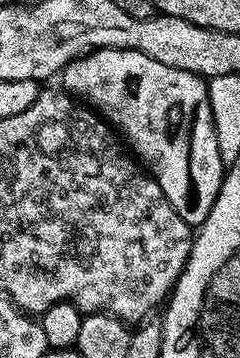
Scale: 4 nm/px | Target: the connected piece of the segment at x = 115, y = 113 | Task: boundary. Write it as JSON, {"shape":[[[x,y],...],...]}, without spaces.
{"shape":[[[92,50],[71,60],[63,68],[60,81],[61,89],[67,94],[84,100],[85,105],[97,111],[111,127],[121,131],[124,138],[126,133],[125,141],[132,150],[134,145],[133,153],[145,163],[149,173],[158,181],[168,204],[176,208],[180,220],[184,220],[192,228],[201,226],[208,212],[212,212],[212,204],[216,204],[216,196],[224,177],[224,163],[214,131],[207,79],[192,72],[184,72],[180,68],[168,68],[168,64],[160,64],[160,60],[144,56],[144,52]]]}

